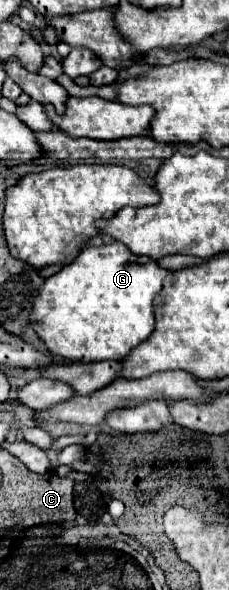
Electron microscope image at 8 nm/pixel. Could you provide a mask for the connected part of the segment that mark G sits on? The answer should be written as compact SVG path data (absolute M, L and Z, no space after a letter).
M119 241L105 243L101 247L85 247L75 261L61 267L41 287L31 313L31 323L37 323L35 331L45 341L51 353L69 361L123 361L131 349L147 341L155 329L155 297L163 287L163 279L173 271L163 269L153 257L133 255L127 245Z

